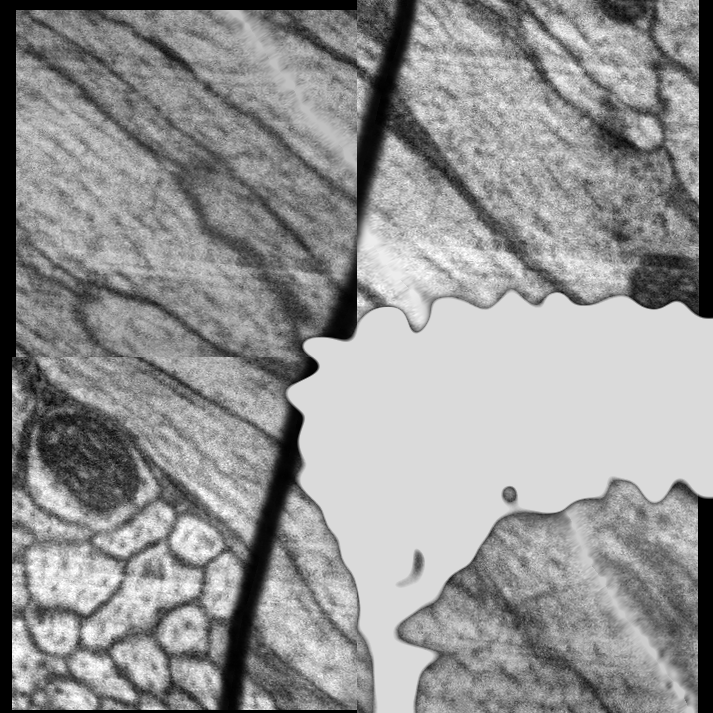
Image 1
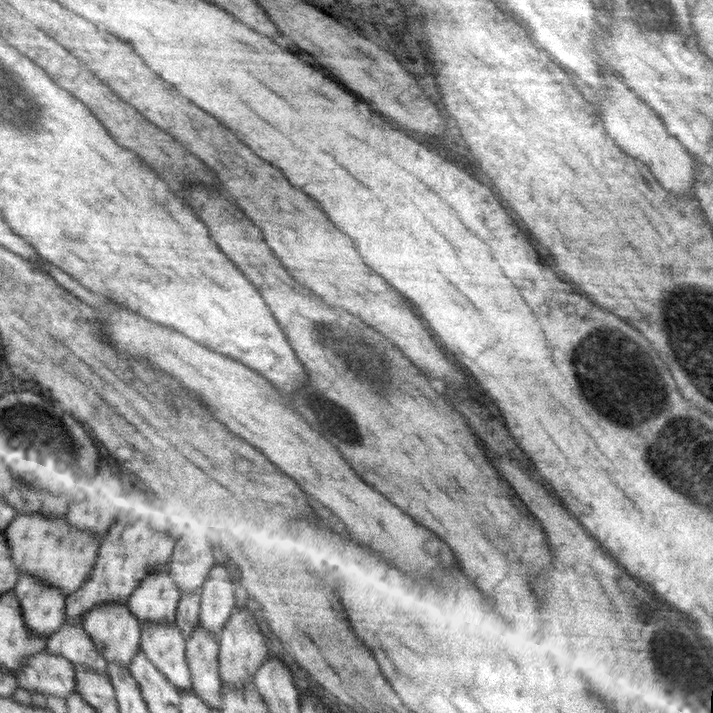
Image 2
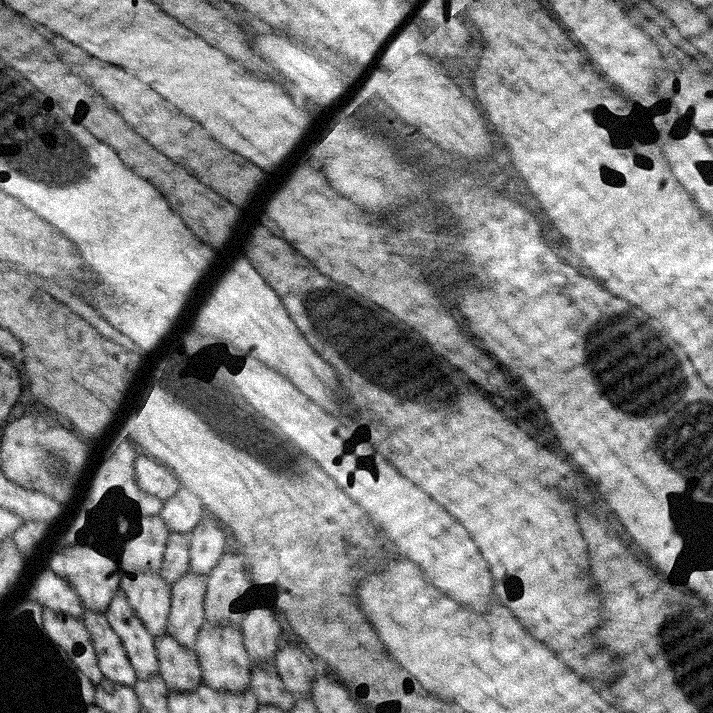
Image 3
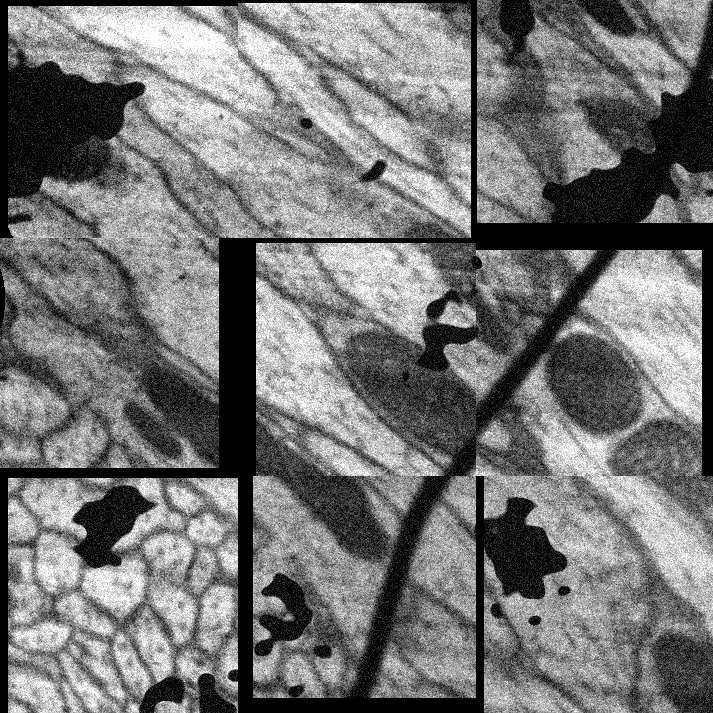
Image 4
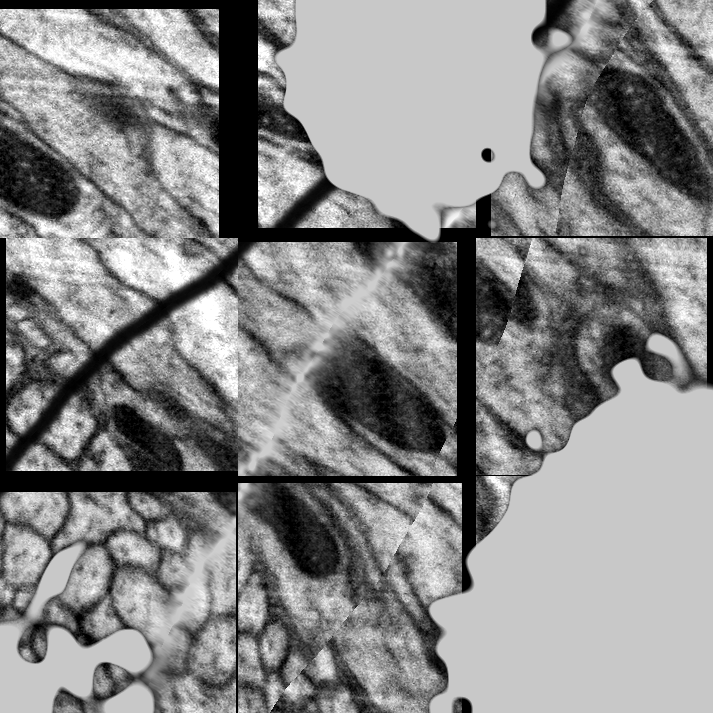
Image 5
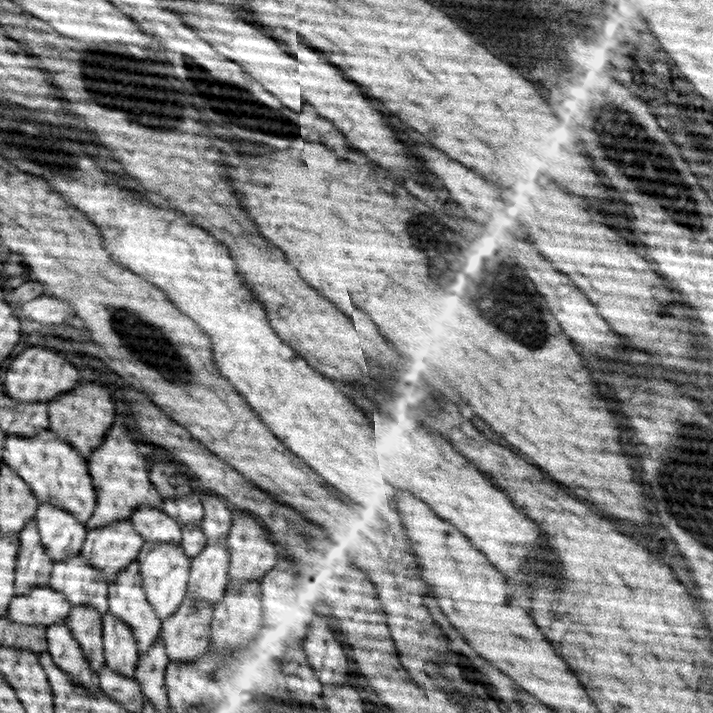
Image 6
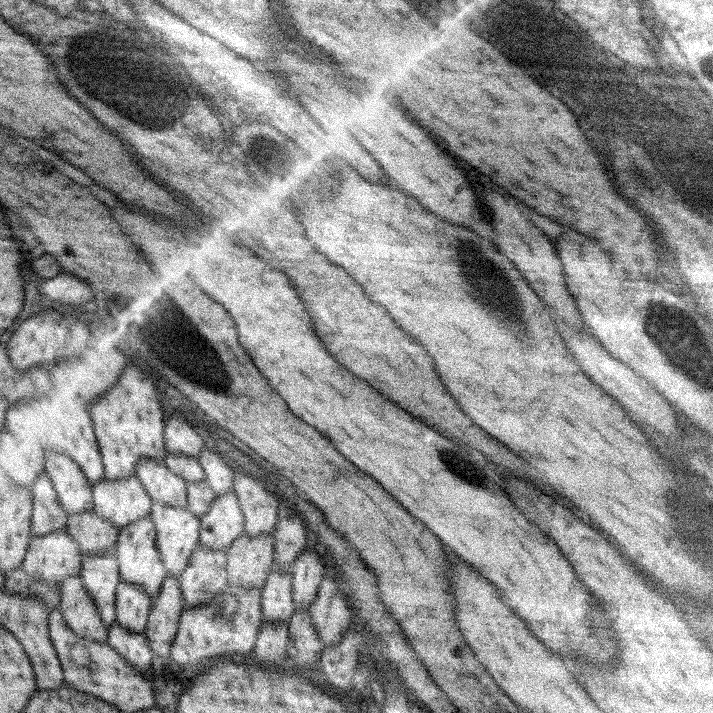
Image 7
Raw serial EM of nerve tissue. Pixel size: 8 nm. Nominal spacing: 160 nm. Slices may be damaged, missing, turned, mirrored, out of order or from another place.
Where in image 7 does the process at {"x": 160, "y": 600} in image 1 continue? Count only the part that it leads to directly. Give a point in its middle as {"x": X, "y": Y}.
{"x": 129, "y": 420}

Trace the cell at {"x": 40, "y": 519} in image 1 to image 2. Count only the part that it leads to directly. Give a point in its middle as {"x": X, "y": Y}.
{"x": 25, "y": 499}

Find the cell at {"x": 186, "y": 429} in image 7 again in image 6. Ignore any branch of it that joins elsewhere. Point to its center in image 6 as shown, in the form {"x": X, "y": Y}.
{"x": 171, "y": 483}

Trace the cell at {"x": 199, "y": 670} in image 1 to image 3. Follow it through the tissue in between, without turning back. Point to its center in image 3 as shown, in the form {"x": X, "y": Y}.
{"x": 149, "y": 593}

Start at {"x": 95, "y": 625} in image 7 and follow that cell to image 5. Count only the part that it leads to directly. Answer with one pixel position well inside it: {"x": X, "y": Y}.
{"x": 65, "y": 709}

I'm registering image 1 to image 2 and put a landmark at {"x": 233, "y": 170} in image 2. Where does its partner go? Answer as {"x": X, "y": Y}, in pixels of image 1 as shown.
{"x": 296, "y": 200}

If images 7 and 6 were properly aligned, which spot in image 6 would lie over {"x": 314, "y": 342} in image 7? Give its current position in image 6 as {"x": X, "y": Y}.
{"x": 306, "y": 366}

